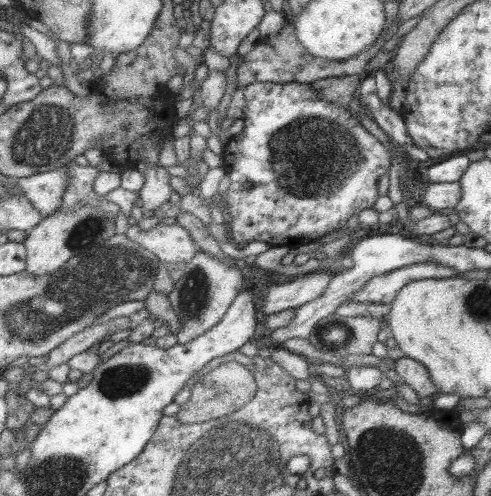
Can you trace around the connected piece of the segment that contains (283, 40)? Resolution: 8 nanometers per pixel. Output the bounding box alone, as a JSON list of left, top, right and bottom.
[225,21,384,119]

